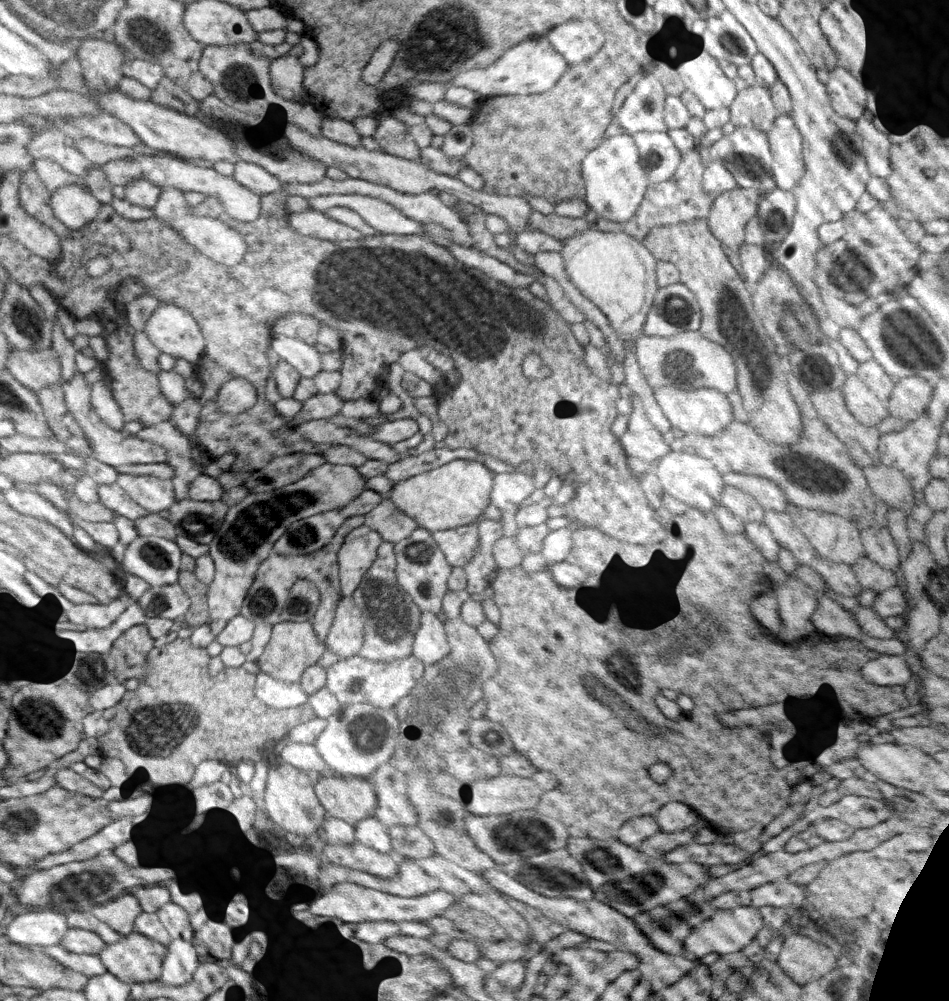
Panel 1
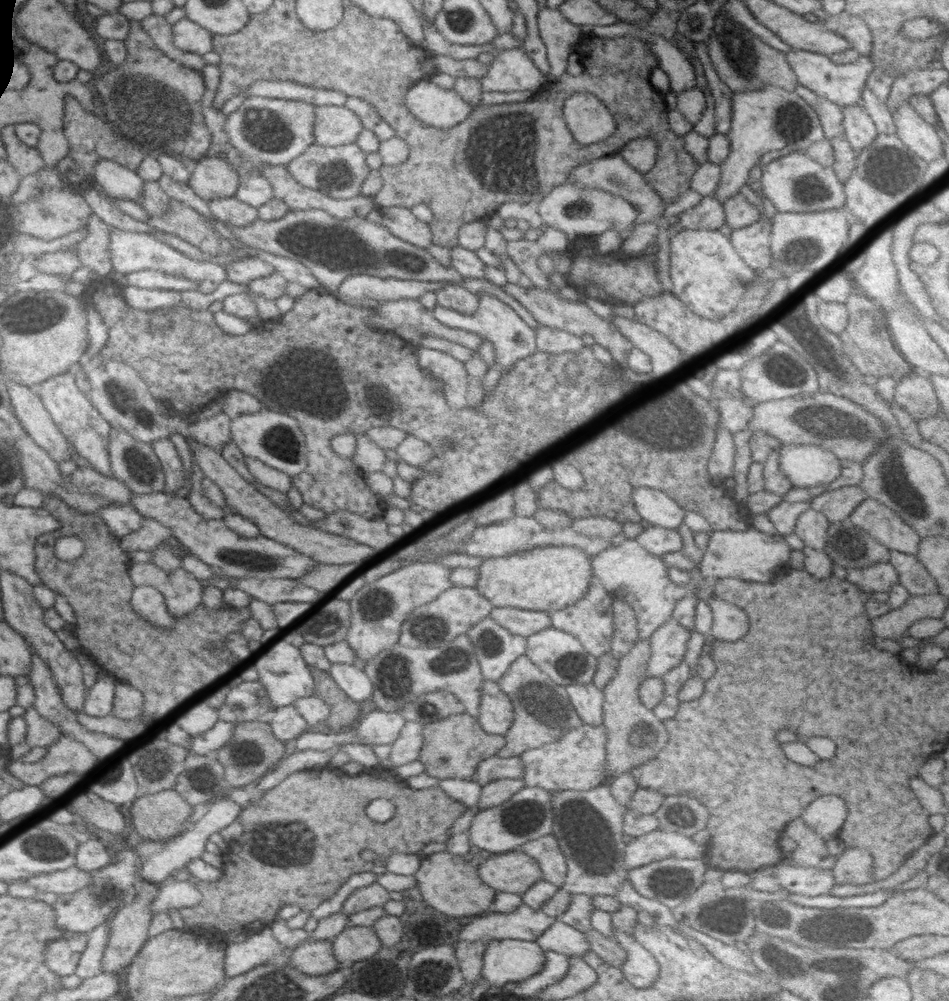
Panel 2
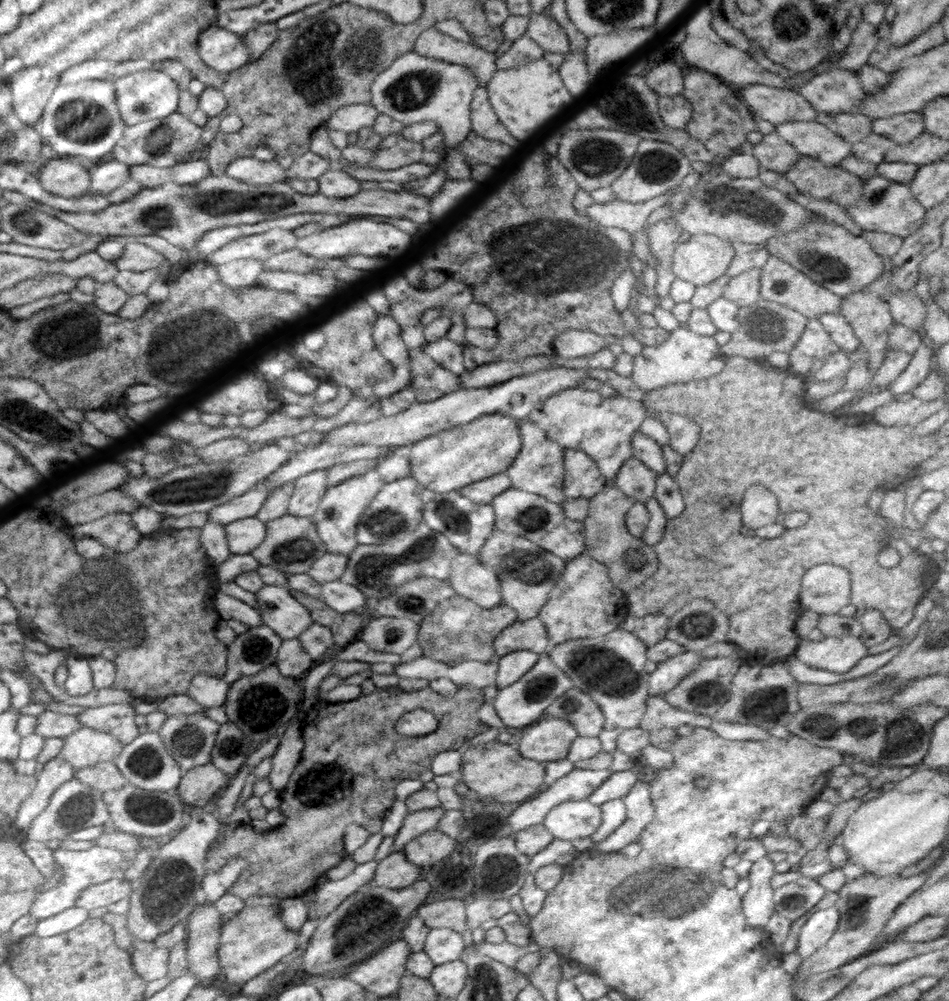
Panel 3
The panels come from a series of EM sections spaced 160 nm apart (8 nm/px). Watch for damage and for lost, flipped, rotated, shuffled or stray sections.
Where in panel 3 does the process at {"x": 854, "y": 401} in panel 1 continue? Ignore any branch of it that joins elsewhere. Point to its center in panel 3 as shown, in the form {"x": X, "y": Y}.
{"x": 811, "y": 138}

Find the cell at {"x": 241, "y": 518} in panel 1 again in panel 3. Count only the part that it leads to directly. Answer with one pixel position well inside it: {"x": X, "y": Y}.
{"x": 342, "y": 506}

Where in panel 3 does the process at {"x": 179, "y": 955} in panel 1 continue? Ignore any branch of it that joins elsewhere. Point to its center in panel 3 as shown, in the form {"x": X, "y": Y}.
{"x": 449, "y": 979}

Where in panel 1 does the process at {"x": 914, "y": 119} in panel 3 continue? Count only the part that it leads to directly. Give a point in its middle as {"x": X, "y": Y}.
{"x": 911, "y": 397}

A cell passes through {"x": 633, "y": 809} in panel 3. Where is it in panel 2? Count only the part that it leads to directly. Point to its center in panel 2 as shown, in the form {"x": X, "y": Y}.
{"x": 580, "y": 975}

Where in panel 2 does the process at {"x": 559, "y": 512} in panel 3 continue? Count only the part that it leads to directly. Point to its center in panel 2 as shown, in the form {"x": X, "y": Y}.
{"x": 560, "y": 656}

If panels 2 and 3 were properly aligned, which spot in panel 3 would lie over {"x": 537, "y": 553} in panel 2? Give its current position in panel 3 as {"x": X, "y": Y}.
{"x": 477, "y": 425}

